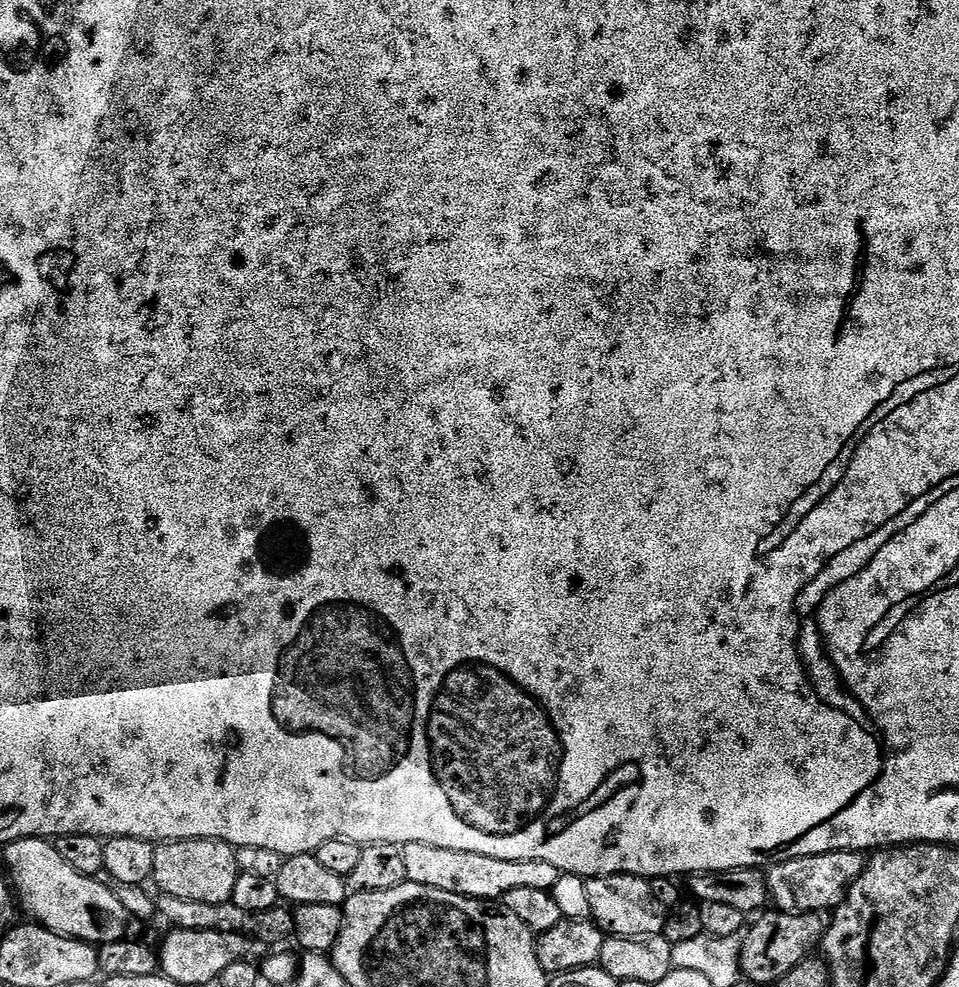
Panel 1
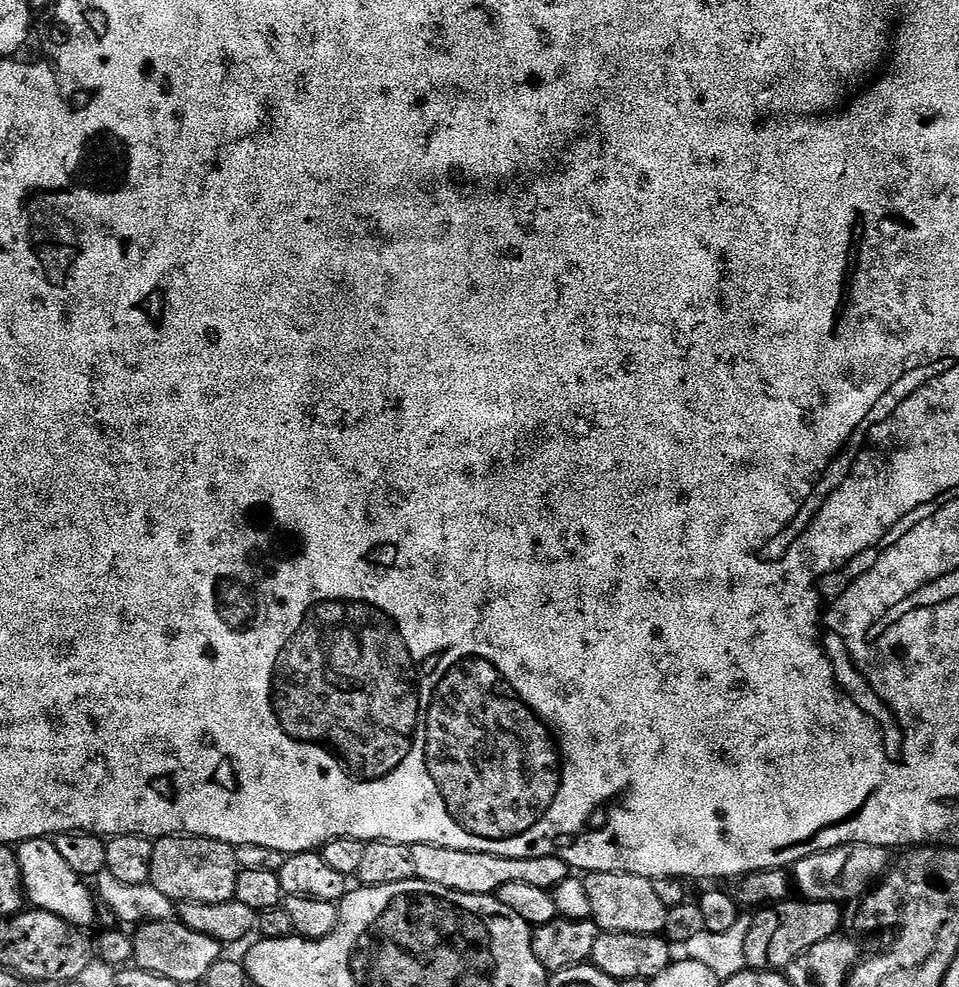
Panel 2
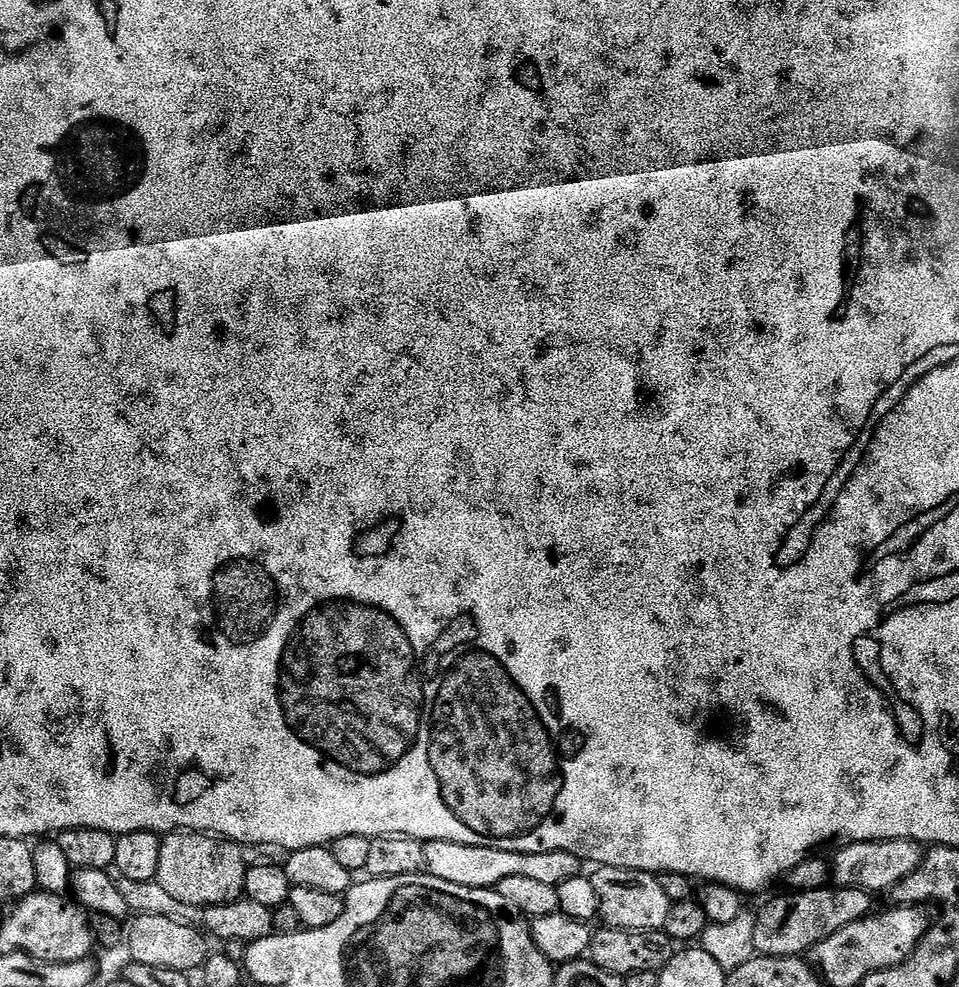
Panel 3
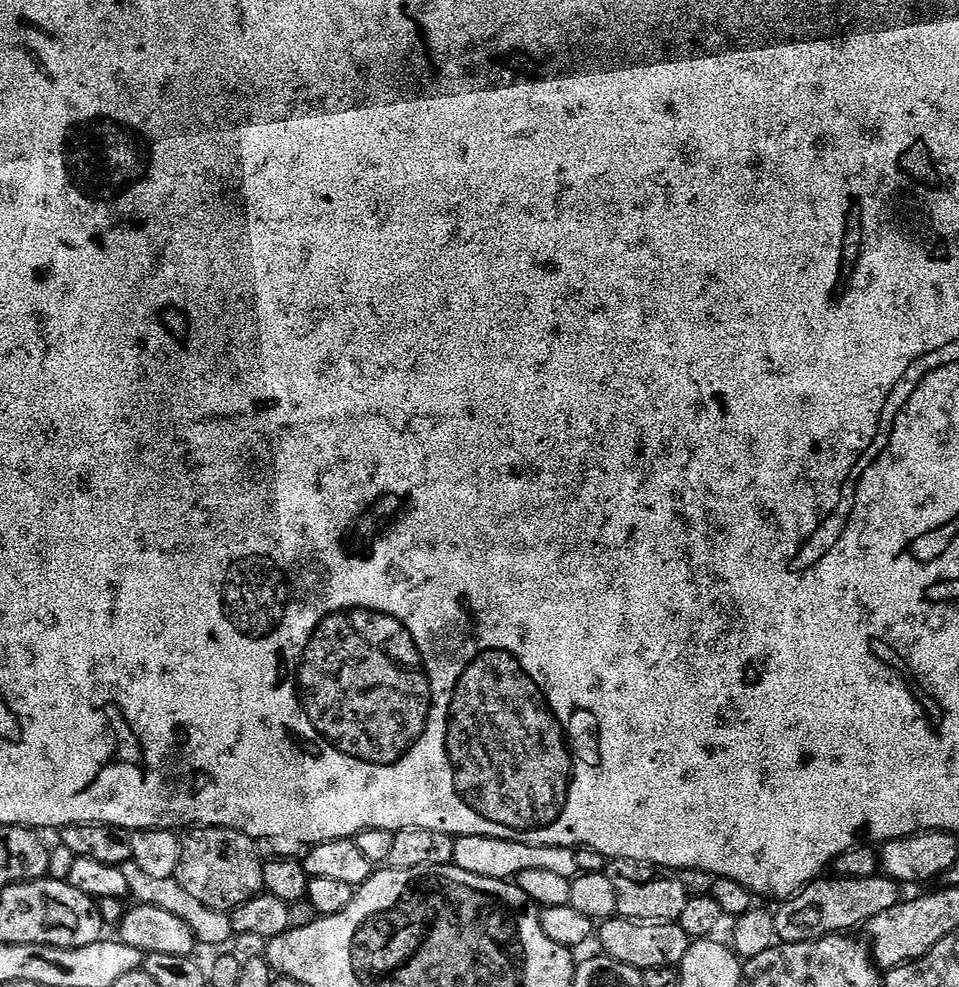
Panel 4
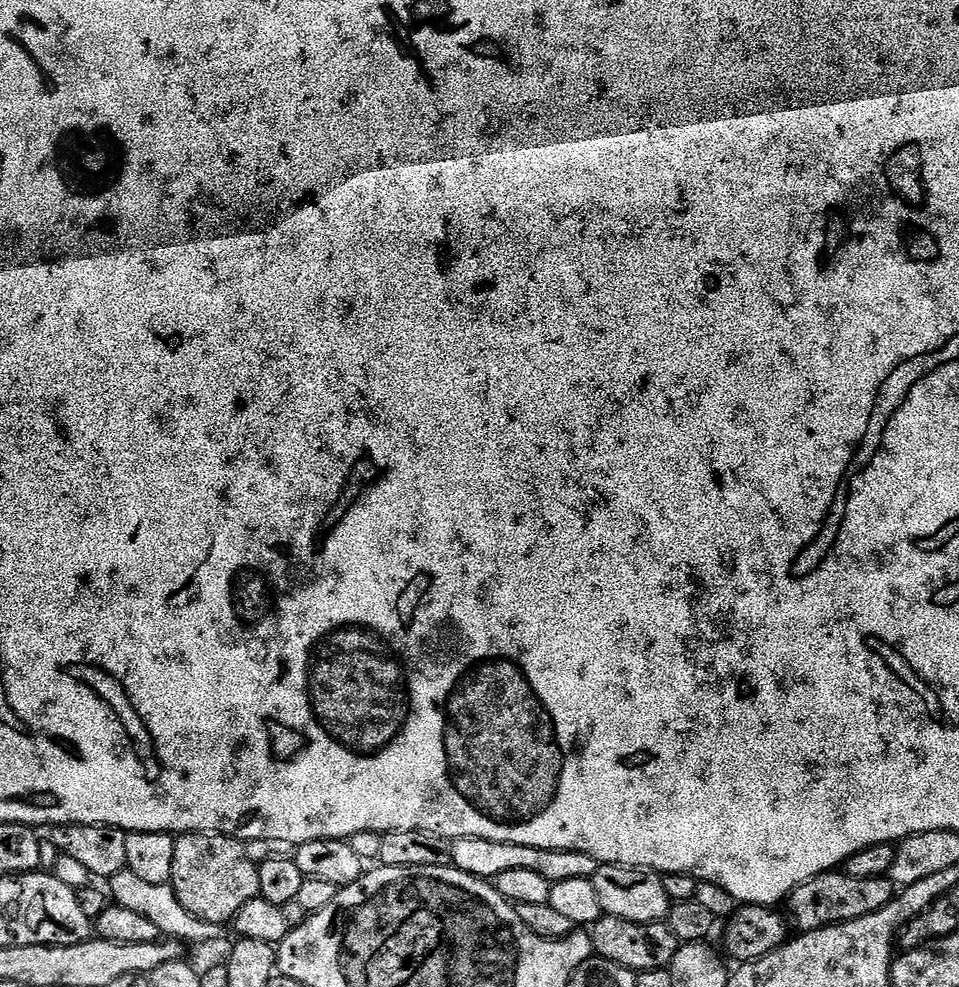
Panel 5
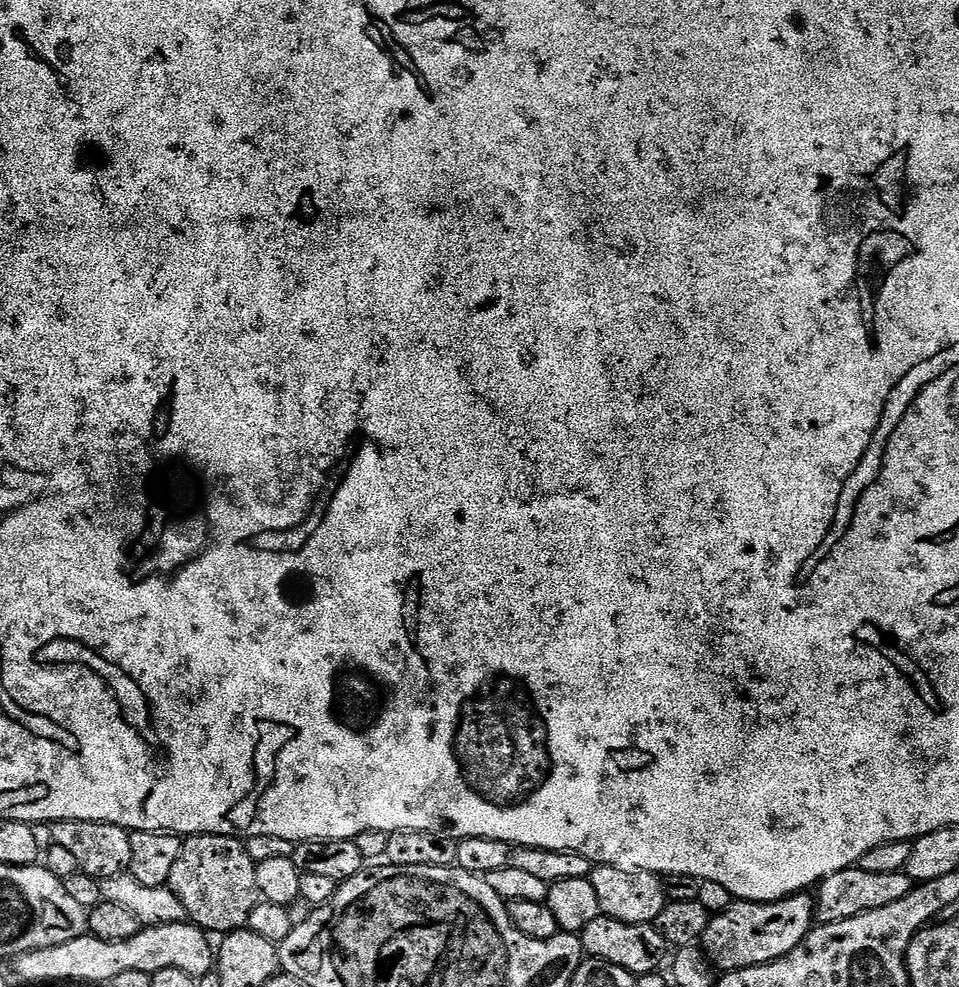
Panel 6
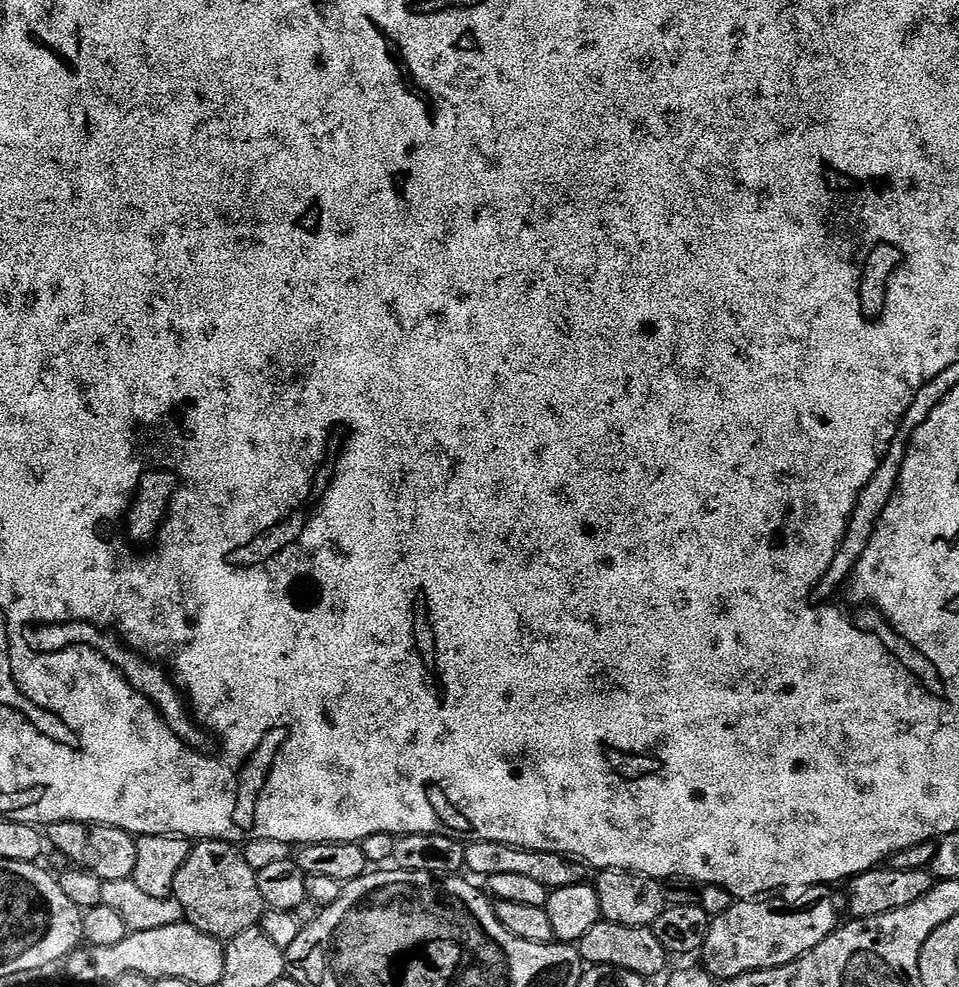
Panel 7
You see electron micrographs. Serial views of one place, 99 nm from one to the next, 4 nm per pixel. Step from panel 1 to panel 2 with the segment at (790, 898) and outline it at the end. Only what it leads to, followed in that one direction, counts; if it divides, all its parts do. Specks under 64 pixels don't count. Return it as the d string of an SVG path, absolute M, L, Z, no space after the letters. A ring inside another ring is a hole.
M843 844L802 858L797 864L792 865L790 875L794 881L795 891L805 900L856 902L867 897L877 883L885 879L889 871L888 856L890 852L886 848L869 844Z

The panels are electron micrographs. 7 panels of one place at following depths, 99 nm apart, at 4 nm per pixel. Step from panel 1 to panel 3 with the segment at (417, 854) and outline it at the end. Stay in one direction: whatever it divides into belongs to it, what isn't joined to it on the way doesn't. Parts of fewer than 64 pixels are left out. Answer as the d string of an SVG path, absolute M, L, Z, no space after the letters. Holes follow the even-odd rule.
M429 840L424 845L423 871L434 878L442 878L442 882L454 882L454 886L470 886L471 888L495 889L502 878L534 878L538 882L546 882L546 886L558 886L570 878L581 875L582 861L569 852L547 852L546 854L522 854L521 852L507 852L494 850L482 846L466 846L458 842L445 840Z

